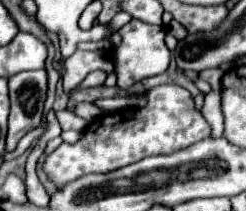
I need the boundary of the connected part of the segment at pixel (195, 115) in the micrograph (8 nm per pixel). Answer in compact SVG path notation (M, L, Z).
M175 84L155 86L147 90L145 106L129 106L117 112L109 112L93 120L79 142L63 142L55 152L47 156L43 162L43 172L57 186L57 190L61 190L65 184L81 176L107 174L147 156L173 154L209 136L211 126L201 116L201 112L193 108L193 96L185 88Z

